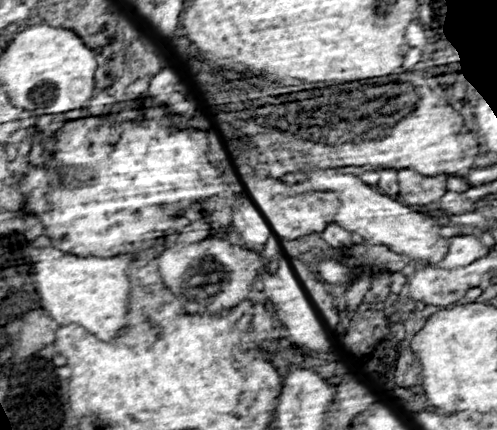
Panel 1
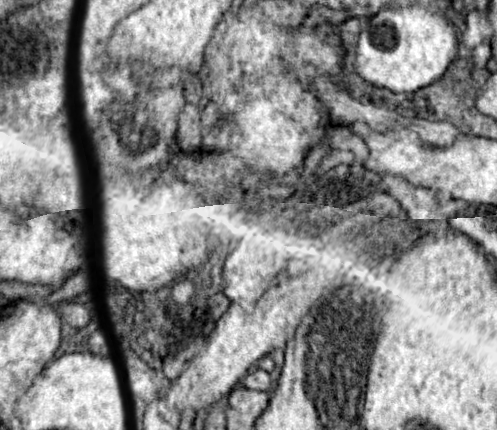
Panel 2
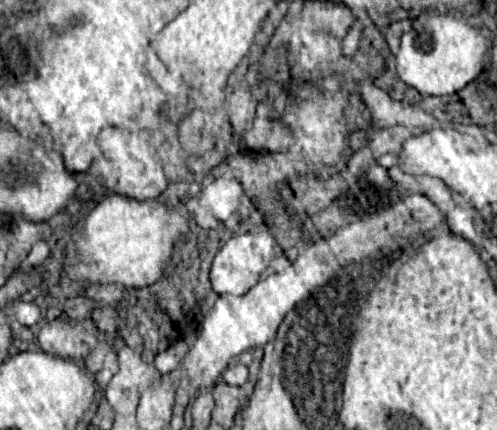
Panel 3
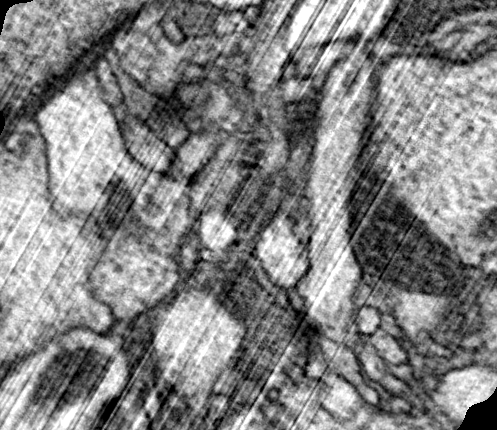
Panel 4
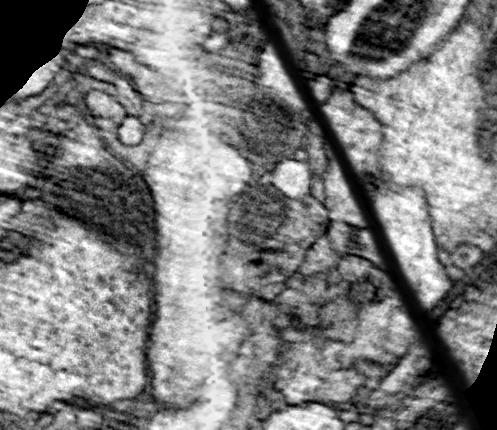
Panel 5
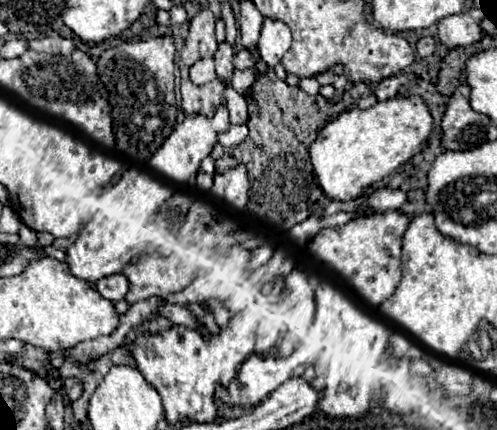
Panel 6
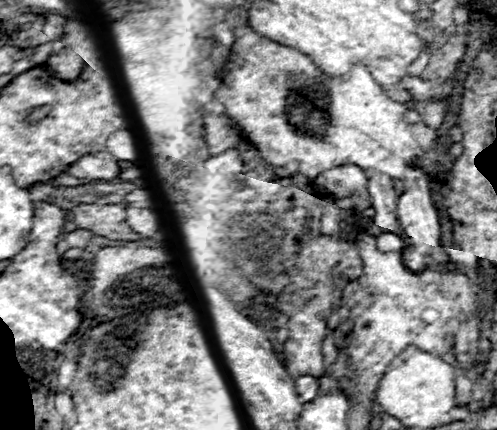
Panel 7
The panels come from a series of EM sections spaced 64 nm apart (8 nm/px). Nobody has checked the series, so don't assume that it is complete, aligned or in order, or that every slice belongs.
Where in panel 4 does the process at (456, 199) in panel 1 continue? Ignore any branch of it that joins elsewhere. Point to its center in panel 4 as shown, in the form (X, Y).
(373, 366)

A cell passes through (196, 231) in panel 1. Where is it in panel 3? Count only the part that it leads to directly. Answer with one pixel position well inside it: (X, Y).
(241, 109)

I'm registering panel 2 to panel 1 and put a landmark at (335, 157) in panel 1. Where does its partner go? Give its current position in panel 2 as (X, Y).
(297, 333)

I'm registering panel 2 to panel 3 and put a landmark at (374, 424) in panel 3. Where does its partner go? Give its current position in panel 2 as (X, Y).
(392, 429)

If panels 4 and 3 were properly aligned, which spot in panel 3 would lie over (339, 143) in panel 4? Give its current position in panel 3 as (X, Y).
(361, 244)

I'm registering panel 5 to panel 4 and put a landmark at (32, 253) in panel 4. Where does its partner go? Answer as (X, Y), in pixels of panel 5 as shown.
(436, 149)

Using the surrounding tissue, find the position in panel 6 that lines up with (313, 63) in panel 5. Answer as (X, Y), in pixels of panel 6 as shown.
(405, 175)

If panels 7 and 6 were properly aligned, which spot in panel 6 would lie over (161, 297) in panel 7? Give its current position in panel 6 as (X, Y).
(128, 112)

